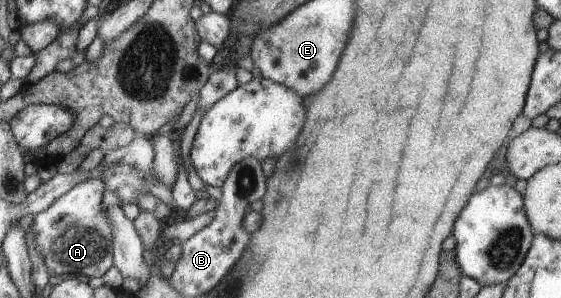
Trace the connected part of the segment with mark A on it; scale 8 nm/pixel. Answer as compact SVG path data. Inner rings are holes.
M89 177L33 216L29 229L34 233L34 249L44 261L49 275L64 273L86 280L101 277L113 265L112 235L106 217L108 209L102 205L104 190L104 183L100 179Z

